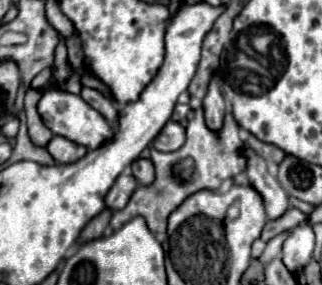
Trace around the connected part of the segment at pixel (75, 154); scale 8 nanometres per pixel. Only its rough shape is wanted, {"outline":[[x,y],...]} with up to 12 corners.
{"outline":[[53,136],[47,152],[57,164],[71,164],[87,148],[63,136]]}

